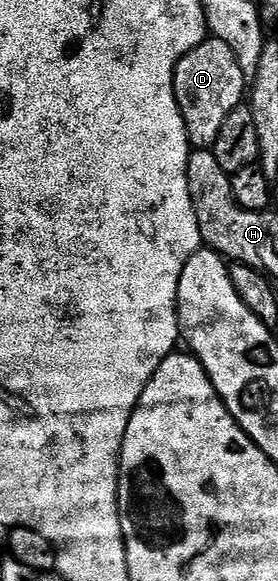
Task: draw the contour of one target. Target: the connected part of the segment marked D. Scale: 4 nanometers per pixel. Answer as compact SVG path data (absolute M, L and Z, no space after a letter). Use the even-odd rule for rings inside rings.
M208 36L179 61L175 69L175 95L192 147L214 147L225 116L244 101L248 90L249 80L241 72L241 64L237 64L237 56L233 56L225 40Z

